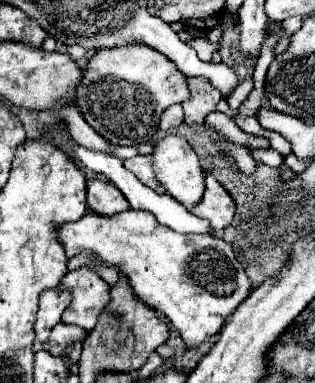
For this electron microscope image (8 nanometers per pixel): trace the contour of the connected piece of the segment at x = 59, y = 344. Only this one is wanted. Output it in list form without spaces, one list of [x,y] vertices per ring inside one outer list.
[[[58,323],[58,325],[52,329],[52,335],[48,337],[48,340],[46,342],[35,340],[32,349],[34,352],[46,349],[46,351],[50,351],[52,355],[62,355],[68,345],[72,345],[74,341],[84,341],[86,335],[88,335],[88,333],[86,333],[84,329],[80,329],[80,327],[72,327],[72,325]]]

